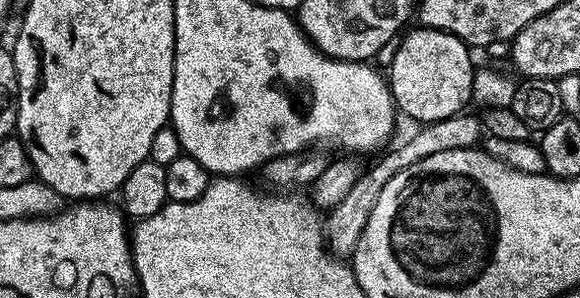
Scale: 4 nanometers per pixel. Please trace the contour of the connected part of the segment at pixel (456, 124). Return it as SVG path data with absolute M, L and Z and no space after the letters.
M468 114L451 115L437 123L423 124L419 129L416 129L420 131L414 132L401 147L396 147L393 151L385 150L379 156L381 159L369 171L367 168L360 174L358 181L354 181L354 185L350 185L349 195L338 206L327 212L324 222L324 238L328 250L333 255L348 257L356 250L358 241L362 238L362 229L366 227L366 221L370 219L370 213L374 209L382 189L386 189L390 177L402 173L402 169L410 169L410 165L414 165L422 157L434 157L434 153L446 153L446 149L476 147L481 142L481 120L477 116L475 119L474 116Z

